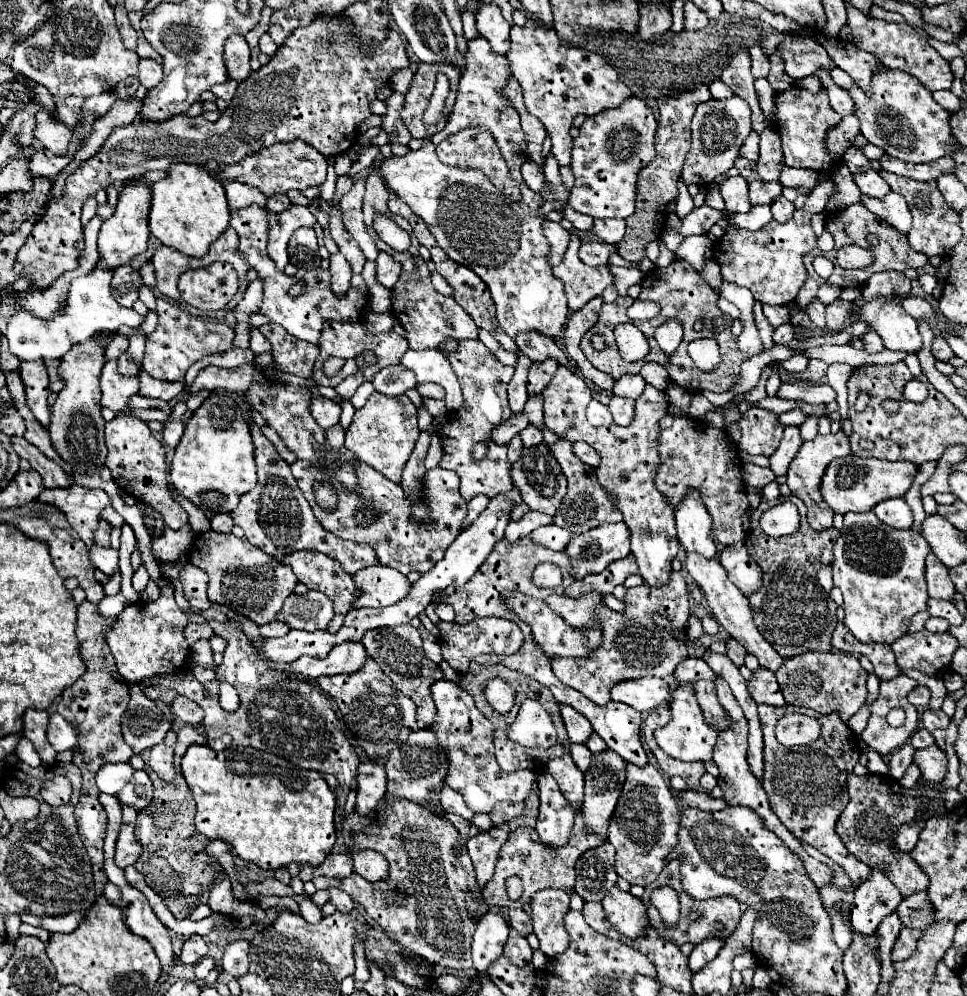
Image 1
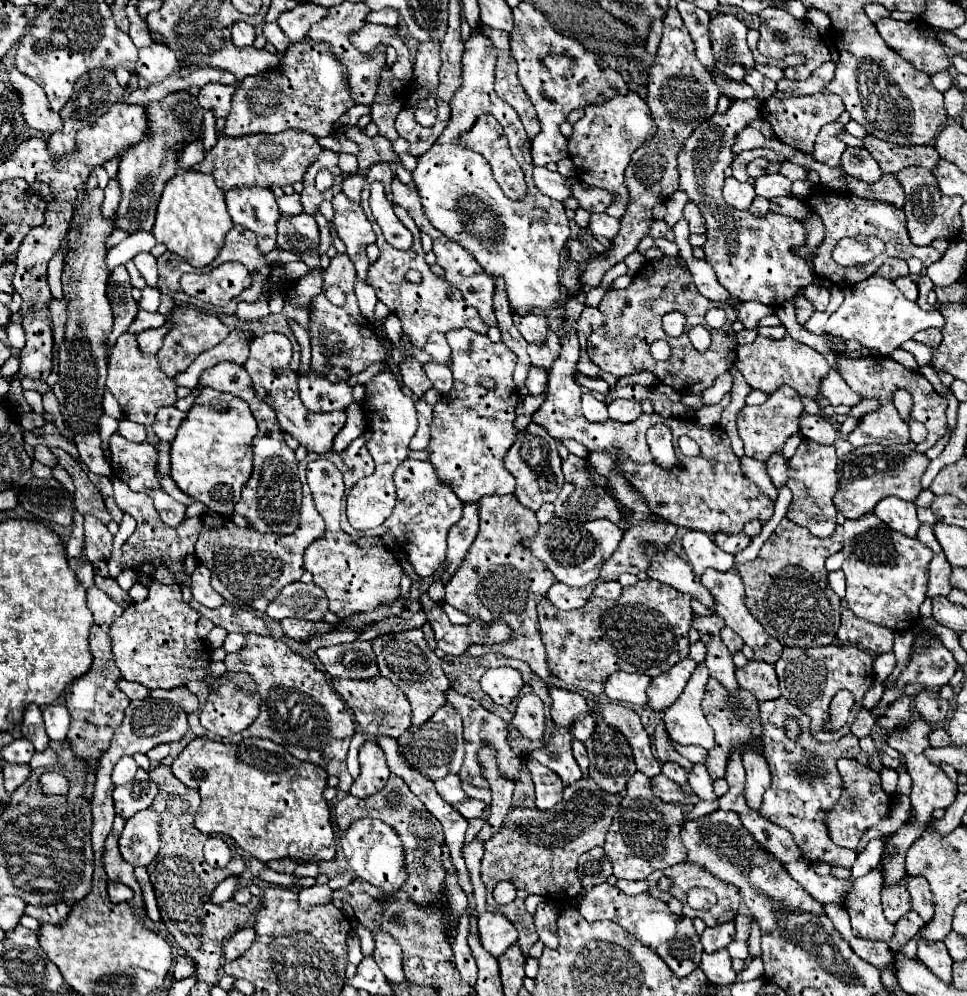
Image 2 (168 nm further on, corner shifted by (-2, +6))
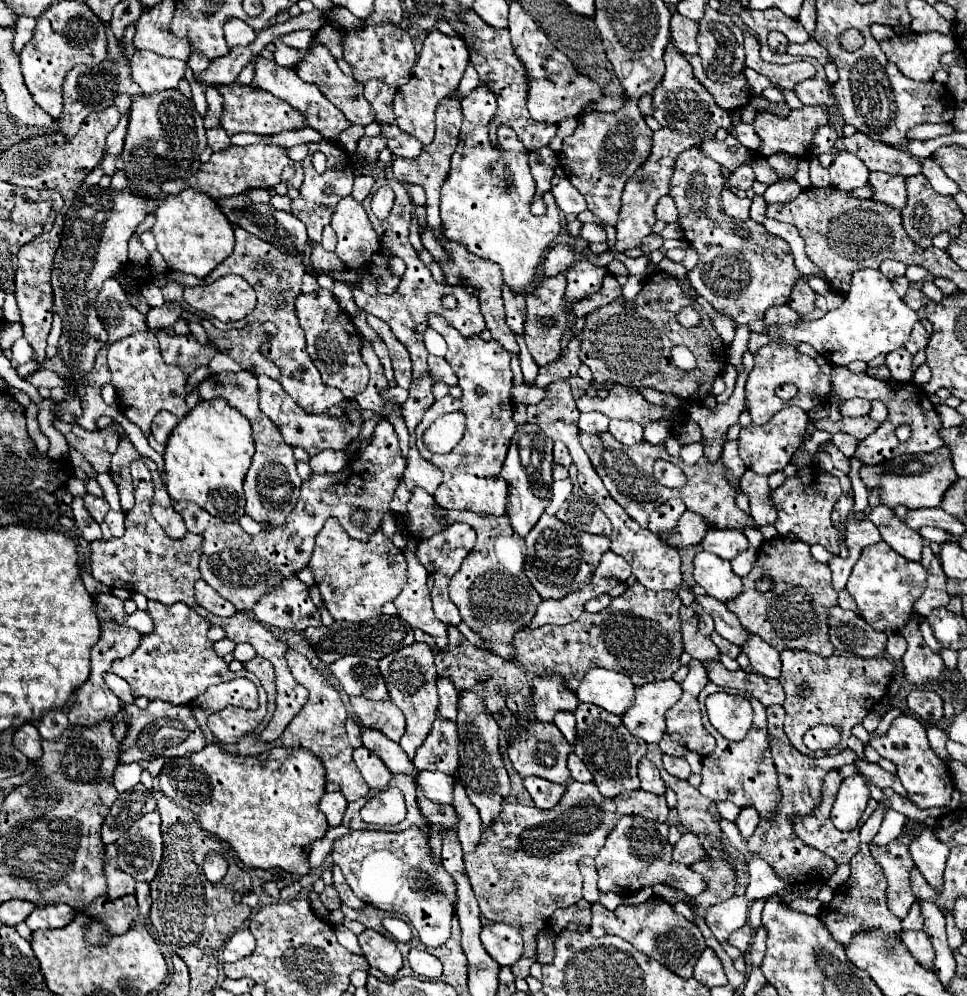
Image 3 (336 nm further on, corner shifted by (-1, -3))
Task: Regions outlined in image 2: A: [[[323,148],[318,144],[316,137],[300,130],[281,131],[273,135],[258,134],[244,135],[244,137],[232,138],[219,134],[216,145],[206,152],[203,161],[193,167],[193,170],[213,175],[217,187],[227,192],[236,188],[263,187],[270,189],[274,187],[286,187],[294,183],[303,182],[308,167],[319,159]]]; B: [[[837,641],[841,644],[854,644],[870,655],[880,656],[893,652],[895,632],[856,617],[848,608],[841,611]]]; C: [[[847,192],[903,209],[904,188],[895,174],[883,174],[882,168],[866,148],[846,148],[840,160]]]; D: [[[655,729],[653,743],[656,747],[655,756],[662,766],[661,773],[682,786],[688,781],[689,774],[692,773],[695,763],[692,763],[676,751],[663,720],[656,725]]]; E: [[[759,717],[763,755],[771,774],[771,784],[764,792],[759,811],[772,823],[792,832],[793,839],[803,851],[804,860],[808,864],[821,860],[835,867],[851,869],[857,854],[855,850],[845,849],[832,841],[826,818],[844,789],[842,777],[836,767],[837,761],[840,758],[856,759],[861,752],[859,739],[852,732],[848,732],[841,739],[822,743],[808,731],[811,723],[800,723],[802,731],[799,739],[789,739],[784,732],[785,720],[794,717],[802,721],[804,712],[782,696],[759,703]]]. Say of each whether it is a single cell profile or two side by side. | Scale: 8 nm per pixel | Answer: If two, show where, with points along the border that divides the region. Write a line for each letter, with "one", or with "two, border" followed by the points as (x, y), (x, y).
A: one
B: one
C: two, border (842, 172), (844, 171), (868, 183), (876, 182), (883, 174)
D: two, border (661, 764), (673, 761), (689, 773)
E: one

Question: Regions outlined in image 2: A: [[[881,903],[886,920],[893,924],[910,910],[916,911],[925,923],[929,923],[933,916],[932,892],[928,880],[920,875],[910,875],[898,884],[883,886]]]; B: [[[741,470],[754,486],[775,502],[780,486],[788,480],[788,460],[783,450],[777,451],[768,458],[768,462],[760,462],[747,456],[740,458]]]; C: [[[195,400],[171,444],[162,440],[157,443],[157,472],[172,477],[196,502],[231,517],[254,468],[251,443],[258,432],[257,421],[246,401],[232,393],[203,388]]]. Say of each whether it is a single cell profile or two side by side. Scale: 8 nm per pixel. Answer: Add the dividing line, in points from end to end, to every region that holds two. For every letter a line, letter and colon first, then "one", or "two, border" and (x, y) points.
A: two, border (906, 877), (906, 889), (910, 897), (911, 909)
B: two, border (767, 462), (767, 475), (777, 487)
C: two, border (171, 444), (169, 448), (169, 475)

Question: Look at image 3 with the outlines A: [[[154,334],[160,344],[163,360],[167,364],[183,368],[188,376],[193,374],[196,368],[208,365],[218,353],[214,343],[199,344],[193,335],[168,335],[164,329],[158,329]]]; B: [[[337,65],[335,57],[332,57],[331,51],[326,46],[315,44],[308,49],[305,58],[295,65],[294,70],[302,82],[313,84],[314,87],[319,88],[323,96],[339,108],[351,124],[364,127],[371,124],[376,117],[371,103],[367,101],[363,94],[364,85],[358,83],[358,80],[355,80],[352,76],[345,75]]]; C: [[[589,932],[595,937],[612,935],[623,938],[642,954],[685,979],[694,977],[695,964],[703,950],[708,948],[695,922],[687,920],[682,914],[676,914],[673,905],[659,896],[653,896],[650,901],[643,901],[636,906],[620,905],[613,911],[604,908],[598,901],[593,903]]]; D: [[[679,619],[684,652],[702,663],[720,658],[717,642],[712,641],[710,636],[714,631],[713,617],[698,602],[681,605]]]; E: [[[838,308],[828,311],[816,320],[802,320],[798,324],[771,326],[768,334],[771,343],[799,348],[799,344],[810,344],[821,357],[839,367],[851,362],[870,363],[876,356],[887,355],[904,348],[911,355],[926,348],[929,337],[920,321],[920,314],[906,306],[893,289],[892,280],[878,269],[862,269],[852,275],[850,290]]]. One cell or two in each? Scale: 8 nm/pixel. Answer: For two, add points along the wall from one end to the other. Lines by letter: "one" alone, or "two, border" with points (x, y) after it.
A: one
B: one
C: one
D: one
E: two, border (919, 318), (914, 322), (904, 346)

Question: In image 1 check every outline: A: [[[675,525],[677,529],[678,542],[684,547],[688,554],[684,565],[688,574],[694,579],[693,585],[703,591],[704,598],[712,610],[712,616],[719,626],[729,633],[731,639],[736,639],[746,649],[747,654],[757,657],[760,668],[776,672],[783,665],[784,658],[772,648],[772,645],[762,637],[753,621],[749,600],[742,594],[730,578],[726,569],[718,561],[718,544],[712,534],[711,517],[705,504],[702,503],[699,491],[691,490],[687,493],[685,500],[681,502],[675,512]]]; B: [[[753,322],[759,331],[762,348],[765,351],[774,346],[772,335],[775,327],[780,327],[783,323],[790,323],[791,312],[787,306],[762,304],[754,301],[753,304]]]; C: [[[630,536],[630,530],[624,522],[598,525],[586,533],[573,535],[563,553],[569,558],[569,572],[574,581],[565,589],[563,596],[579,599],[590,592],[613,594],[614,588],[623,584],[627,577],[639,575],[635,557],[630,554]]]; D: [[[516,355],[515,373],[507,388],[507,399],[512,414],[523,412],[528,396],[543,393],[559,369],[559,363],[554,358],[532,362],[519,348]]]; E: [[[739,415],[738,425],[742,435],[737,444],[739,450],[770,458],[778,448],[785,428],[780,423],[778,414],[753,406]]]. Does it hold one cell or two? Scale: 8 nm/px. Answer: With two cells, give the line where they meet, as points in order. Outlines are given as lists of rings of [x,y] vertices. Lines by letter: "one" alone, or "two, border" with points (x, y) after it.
A: two, border (688, 554), (690, 552), (697, 552), (706, 557), (716, 558)
B: two, border (763, 304), (763, 316), (774, 327)
C: two, border (629, 554), (614, 560), (600, 572), (591, 573), (574, 580)
D: two, border (532, 362), (526, 375), (526, 392), (529, 395)
E: one

